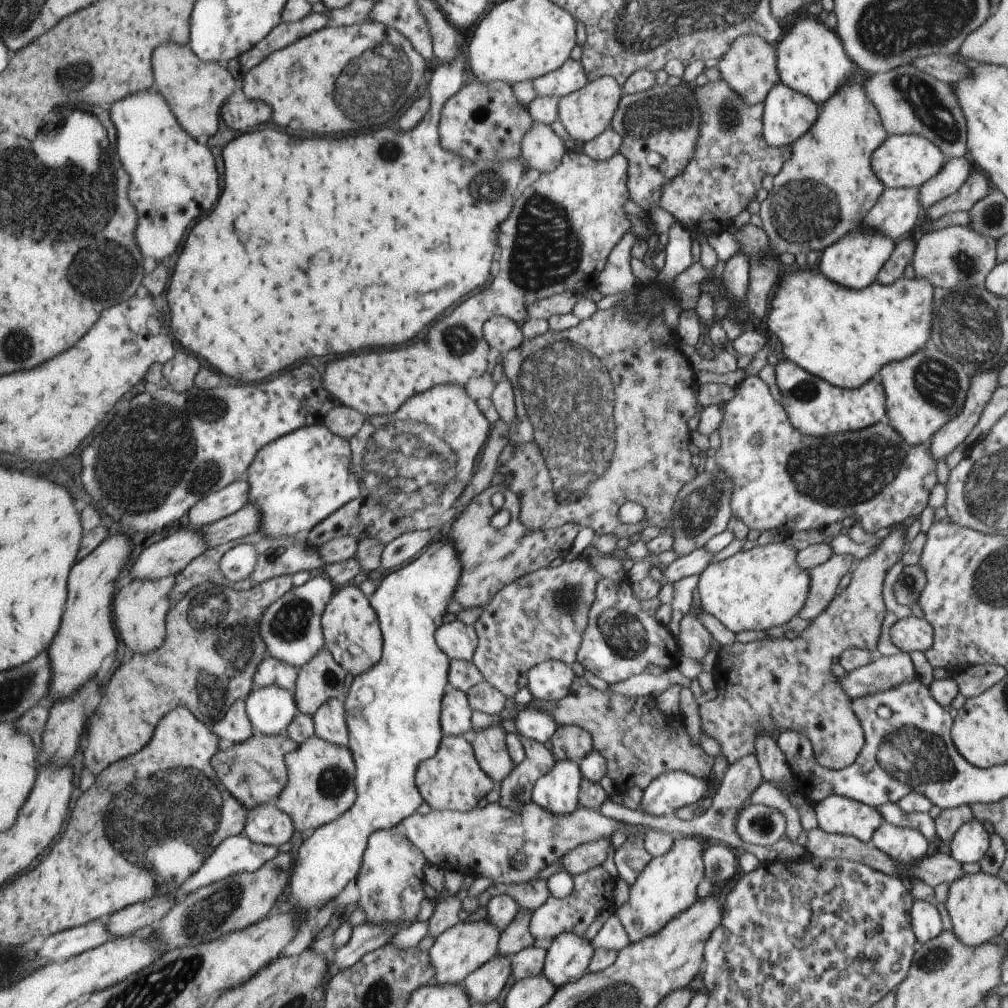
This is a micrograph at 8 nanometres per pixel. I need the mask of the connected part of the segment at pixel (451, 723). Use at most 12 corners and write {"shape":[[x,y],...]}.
{"shape":[[450,687],[444,696],[445,734],[471,734],[467,694]]}

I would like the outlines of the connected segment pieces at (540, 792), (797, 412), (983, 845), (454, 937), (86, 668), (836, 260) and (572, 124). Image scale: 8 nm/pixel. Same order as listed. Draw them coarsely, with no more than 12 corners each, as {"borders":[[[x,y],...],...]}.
{"borders":[[[558,760],[532,801],[550,814],[578,808],[583,770]],[[788,359],[776,386],[806,436],[868,428],[886,416],[873,378],[838,388]],[[974,818],[952,839],[951,855],[962,865],[980,862],[991,835]],[[486,918],[460,921],[429,949],[434,982],[462,984],[497,954]],[[124,532],[76,564],[50,648],[46,703],[76,696],[118,650]],[[848,232],[821,252],[819,272],[844,288],[876,282],[895,250],[880,232]],[[613,76],[559,100],[569,136],[588,142],[607,130],[620,102]]]}

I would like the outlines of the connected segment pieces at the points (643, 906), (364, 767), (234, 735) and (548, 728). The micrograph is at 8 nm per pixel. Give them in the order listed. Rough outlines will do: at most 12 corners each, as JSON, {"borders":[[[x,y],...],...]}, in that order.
{"borders":[[[677,835],[614,910],[630,943],[696,904],[697,838]],[[446,538],[370,600],[383,656],[346,698],[358,798],[296,852],[314,915],[368,836],[424,802],[440,744],[440,618],[462,576]],[[247,700],[236,702],[213,730],[226,745],[250,740],[257,732]],[[537,705],[515,717],[518,734],[536,742],[551,740],[557,729],[550,712]]]}

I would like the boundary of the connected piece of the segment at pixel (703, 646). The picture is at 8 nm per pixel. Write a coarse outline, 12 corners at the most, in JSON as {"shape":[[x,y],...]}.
{"shape":[[696,613],[684,615],[677,645],[700,662],[713,637]]}

